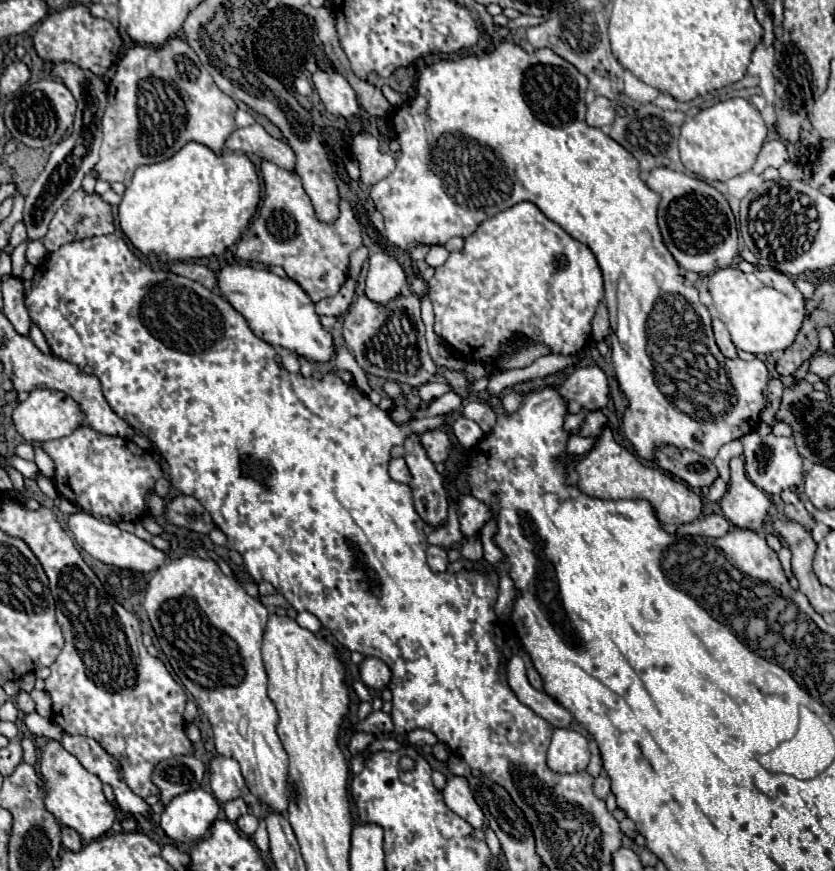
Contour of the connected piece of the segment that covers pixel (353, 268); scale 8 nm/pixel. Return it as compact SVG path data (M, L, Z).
M361 246L355 252L350 255L350 264L348 270L348 276L355 278L360 274L363 264L368 259L368 248L365 246Z

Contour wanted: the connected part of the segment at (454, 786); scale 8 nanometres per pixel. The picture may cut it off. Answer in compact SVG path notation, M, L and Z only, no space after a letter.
M448 776L448 782L446 782L442 794L444 794L446 806L452 812L462 816L474 828L484 828L486 830L484 814L482 814L480 806L476 804L474 796L472 796L472 790L468 788L468 780L464 780L462 776Z

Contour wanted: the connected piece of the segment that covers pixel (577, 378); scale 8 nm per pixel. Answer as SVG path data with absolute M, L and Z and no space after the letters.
M600 366L576 368L566 382L556 388L568 400L570 412L578 412L580 408L600 410L608 404L608 378Z

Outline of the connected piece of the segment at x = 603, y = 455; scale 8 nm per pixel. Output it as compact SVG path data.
M606 428L598 436L596 446L576 462L576 470L580 474L578 488L584 494L600 498L600 500L644 498L654 506L656 516L662 524L688 524L688 522L700 518L700 514L702 514L704 504L698 494L694 494L684 482L680 482L668 474L662 474L660 470L642 466L634 454L630 454L624 446L614 442L612 432L608 432Z

